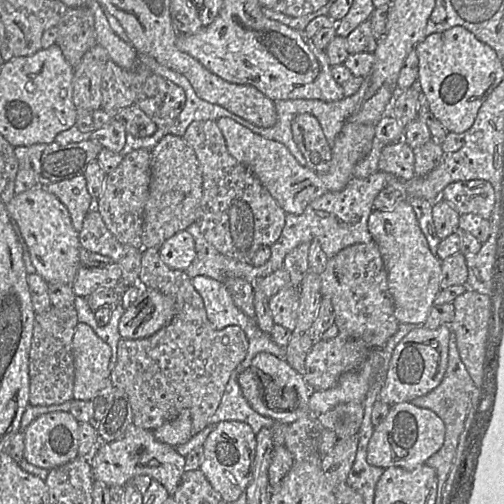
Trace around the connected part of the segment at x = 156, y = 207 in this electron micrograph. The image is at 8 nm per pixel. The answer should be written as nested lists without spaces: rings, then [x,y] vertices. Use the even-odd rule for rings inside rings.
[[[164,136],[151,150],[151,178],[142,227],[142,249],[160,249],[174,234],[195,223],[202,195],[202,172],[193,148],[180,136]]]

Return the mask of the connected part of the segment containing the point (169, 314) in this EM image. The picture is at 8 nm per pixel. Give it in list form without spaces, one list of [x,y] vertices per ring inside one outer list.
[[[144,289],[119,320],[122,339],[147,338],[170,323],[176,313],[175,300],[154,289]]]

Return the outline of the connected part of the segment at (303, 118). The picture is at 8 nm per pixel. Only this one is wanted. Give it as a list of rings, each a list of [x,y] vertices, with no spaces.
[[[310,114],[298,115],[292,123],[293,138],[306,159],[306,167],[318,174],[329,170],[333,144],[326,139],[319,121]]]

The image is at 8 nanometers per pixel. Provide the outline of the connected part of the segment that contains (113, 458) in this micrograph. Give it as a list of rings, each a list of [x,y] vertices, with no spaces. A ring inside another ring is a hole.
[[[134,424],[128,426],[120,439],[101,445],[90,456],[94,481],[102,482],[108,487],[124,486],[136,476],[148,475],[160,482],[170,495],[176,491],[185,472],[185,462],[185,456],[179,454],[176,447],[157,441],[153,431]]]

